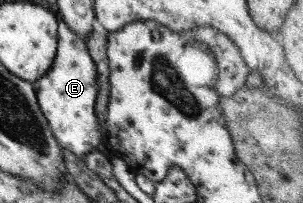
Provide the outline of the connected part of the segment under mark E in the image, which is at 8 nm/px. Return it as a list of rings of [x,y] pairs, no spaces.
[[[61,19],[57,23],[56,37],[56,52],[51,66],[31,84],[39,109],[57,144],[83,159],[101,143],[99,119],[95,115],[95,96],[99,90],[98,73],[84,40],[74,34]]]

